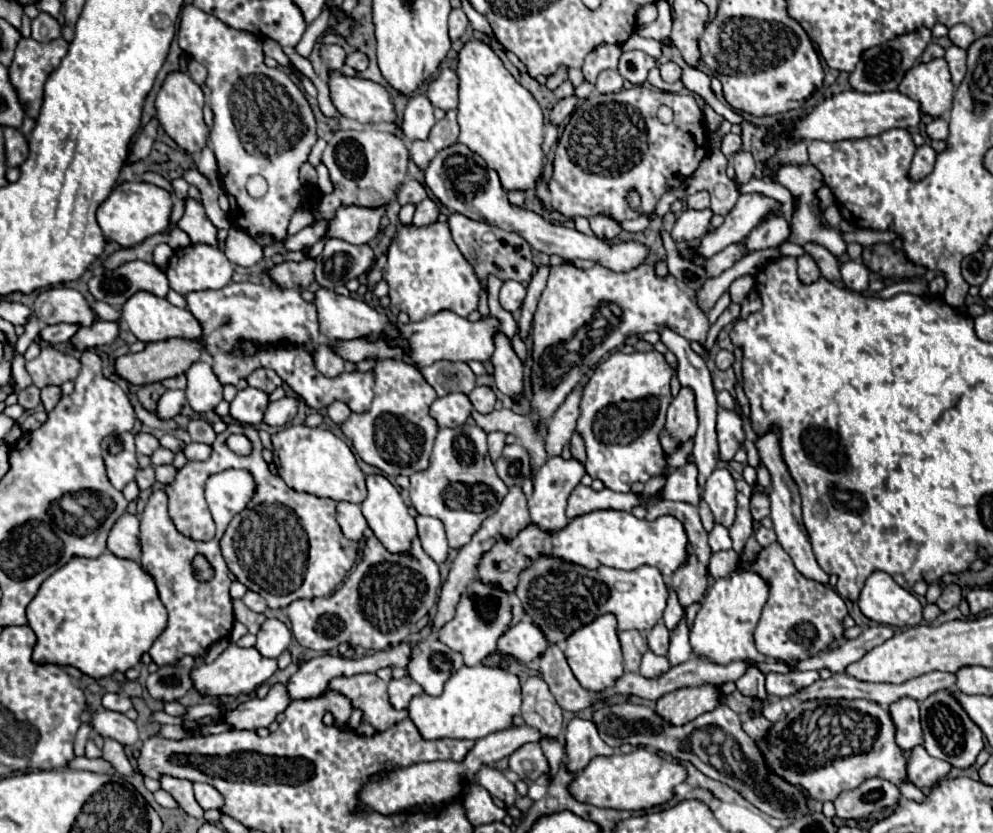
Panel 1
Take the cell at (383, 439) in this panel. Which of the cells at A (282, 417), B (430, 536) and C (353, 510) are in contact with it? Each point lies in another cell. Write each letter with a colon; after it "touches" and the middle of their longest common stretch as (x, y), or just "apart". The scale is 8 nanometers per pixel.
A: apart
B: apart
C: apart

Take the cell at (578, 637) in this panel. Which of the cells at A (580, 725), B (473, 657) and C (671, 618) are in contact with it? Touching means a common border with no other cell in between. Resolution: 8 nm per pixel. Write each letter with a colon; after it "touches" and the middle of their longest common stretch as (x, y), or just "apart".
A: apart
B: apart
C: apart

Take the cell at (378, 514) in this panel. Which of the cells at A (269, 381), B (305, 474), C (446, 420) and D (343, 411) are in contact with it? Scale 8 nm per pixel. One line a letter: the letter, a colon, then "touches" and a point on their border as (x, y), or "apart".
A: apart
B: touches (366, 489)
C: apart
D: apart

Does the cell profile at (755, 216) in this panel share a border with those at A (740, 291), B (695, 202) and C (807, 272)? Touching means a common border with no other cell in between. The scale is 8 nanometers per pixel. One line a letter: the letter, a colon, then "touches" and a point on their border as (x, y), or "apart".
A: apart
B: apart
C: apart

